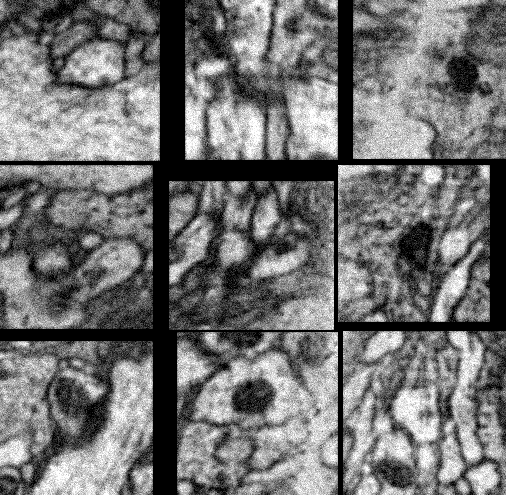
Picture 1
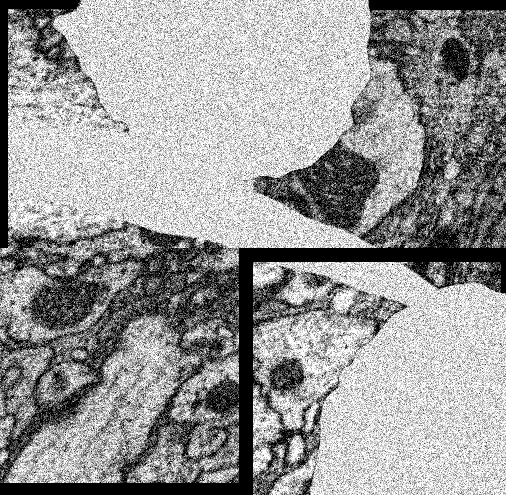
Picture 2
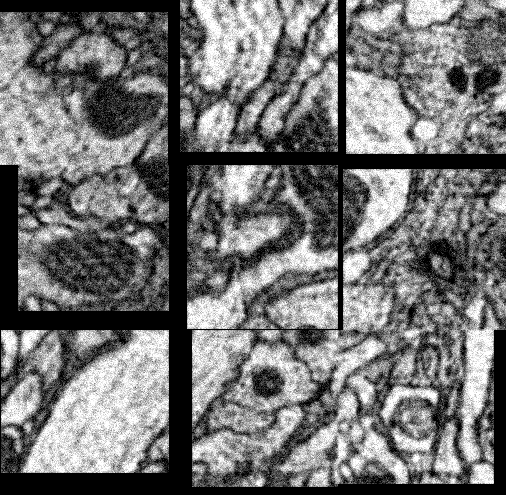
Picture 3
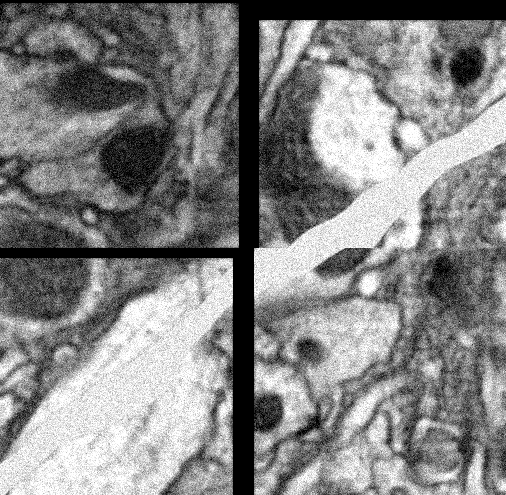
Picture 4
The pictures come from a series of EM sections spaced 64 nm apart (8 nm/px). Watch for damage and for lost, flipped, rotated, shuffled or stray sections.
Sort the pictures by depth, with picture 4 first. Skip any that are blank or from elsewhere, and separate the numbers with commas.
4, 3, 2, 1

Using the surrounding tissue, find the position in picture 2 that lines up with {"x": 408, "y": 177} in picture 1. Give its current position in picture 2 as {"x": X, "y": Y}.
{"x": 432, "y": 176}

